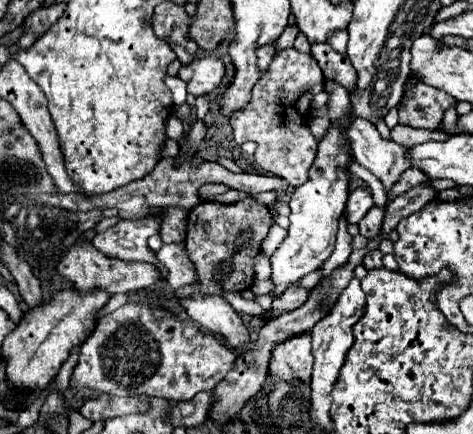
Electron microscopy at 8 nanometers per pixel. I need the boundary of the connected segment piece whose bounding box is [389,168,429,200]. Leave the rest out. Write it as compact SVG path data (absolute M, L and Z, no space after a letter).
M409 168L409 170L405 170L403 172L403 176L399 178L399 182L393 186L393 190L389 192L389 200L393 200L393 198L397 198L397 196L401 196L403 192L407 192L409 188L413 188L413 186L419 186L419 184L425 184L429 178L427 178L427 174L425 172L421 172L419 168Z

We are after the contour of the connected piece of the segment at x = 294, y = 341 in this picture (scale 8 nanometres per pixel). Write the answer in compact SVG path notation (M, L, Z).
M293 336L291 340L285 340L283 344L277 344L273 348L271 364L269 364L269 384L277 384L281 380L301 380L309 384L313 368L313 356L311 356L311 336Z

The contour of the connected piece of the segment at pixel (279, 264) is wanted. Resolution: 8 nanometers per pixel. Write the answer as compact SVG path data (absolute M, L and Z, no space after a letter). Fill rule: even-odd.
M341 118L335 124L329 126L327 134L319 142L317 156L313 166L309 168L309 180L295 188L289 200L289 228L287 238L281 242L281 246L271 256L271 280L273 288L269 292L271 298L281 296L291 284L299 282L305 274L317 270L327 256L331 256L335 248L335 234L337 226L345 208L345 202L349 198L349 164L353 162L351 146L347 142L345 130L349 128L351 120Z

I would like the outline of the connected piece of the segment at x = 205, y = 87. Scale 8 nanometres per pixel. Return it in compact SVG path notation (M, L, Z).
M215 56L195 58L191 64L181 66L177 76L187 84L189 94L201 96L201 94L209 94L221 84L225 76L225 66Z

